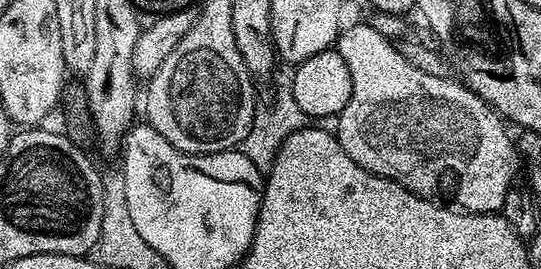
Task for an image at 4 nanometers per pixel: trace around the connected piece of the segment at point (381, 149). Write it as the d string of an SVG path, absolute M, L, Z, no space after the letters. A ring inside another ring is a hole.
M371 23L352 25L349 29L347 26L338 38L338 52L342 55L342 59L346 59L346 67L350 67L352 94L350 95L350 103L346 103L346 107L338 115L334 132L337 139L340 140L341 147L346 151L346 155L350 155L350 159L354 159L354 163L366 167L366 171L370 171L374 175L382 175L386 179L397 181L402 187L406 187L411 193L419 197L429 199L453 197L457 201L453 202L461 210L470 213L499 213L503 210L506 195L514 188L515 181L512 180L516 177L516 153L518 157L518 149L517 146L516 149L512 146L512 137L508 134L509 126L495 109L491 109L481 97L474 95L459 80L439 77L438 75L426 75L426 71L418 71L418 67L406 63L399 48L389 38L383 37L376 31Z

